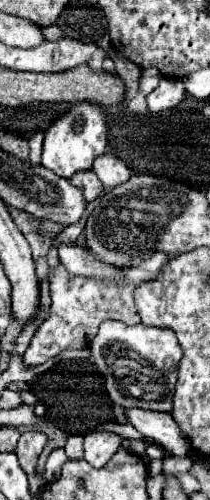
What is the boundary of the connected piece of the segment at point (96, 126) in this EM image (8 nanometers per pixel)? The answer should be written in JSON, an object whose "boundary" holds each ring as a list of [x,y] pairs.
{"boundary":[[[77,103],[69,113],[59,117],[47,131],[43,141],[41,165],[63,179],[71,179],[79,171],[89,171],[93,159],[107,149],[107,121],[105,113],[95,103]]]}

